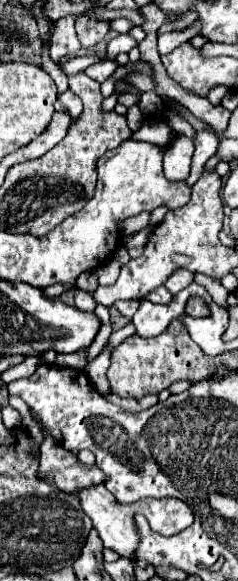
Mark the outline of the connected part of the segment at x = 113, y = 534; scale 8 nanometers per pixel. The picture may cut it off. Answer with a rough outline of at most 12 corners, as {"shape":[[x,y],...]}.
{"shape":[[103,484],[79,490],[105,548],[131,562],[139,546],[135,504]]}

